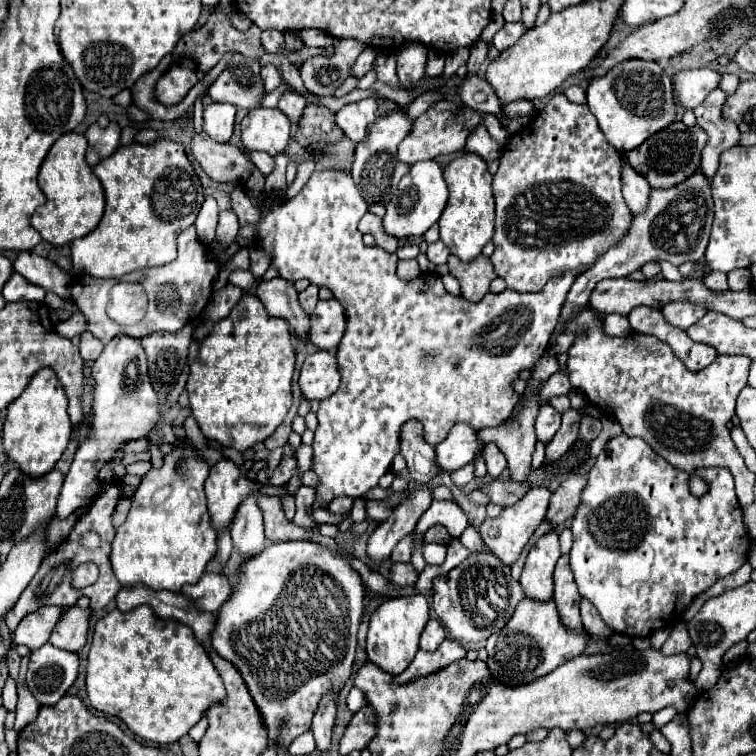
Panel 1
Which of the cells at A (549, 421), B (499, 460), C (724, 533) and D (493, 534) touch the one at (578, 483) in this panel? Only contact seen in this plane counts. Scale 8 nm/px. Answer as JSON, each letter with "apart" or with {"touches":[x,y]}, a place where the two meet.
{"A":"apart","B":"apart","C":{"touches":[580,495]},"D":{"touches":[548,505]}}

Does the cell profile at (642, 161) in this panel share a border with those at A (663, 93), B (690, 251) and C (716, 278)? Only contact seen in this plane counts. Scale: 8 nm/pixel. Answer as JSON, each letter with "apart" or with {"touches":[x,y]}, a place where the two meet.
{"A":{"touches":[649,137]},"B":{"touches":[677,184]},"C":"apart"}

